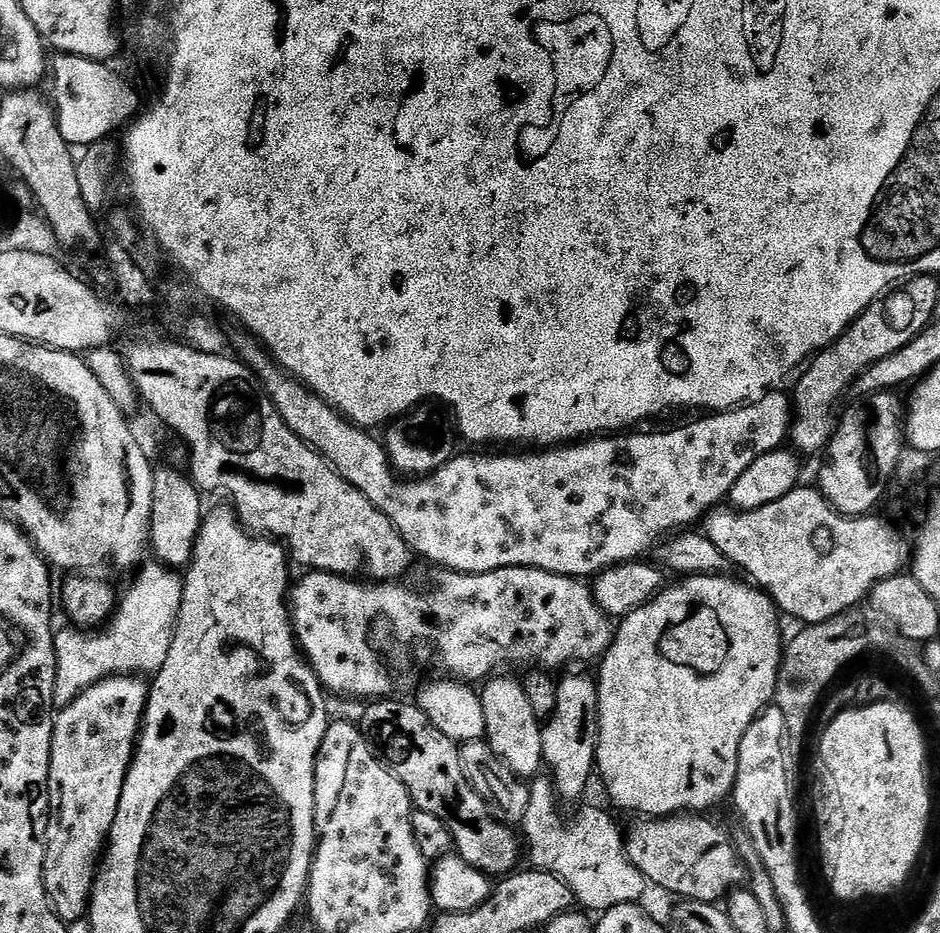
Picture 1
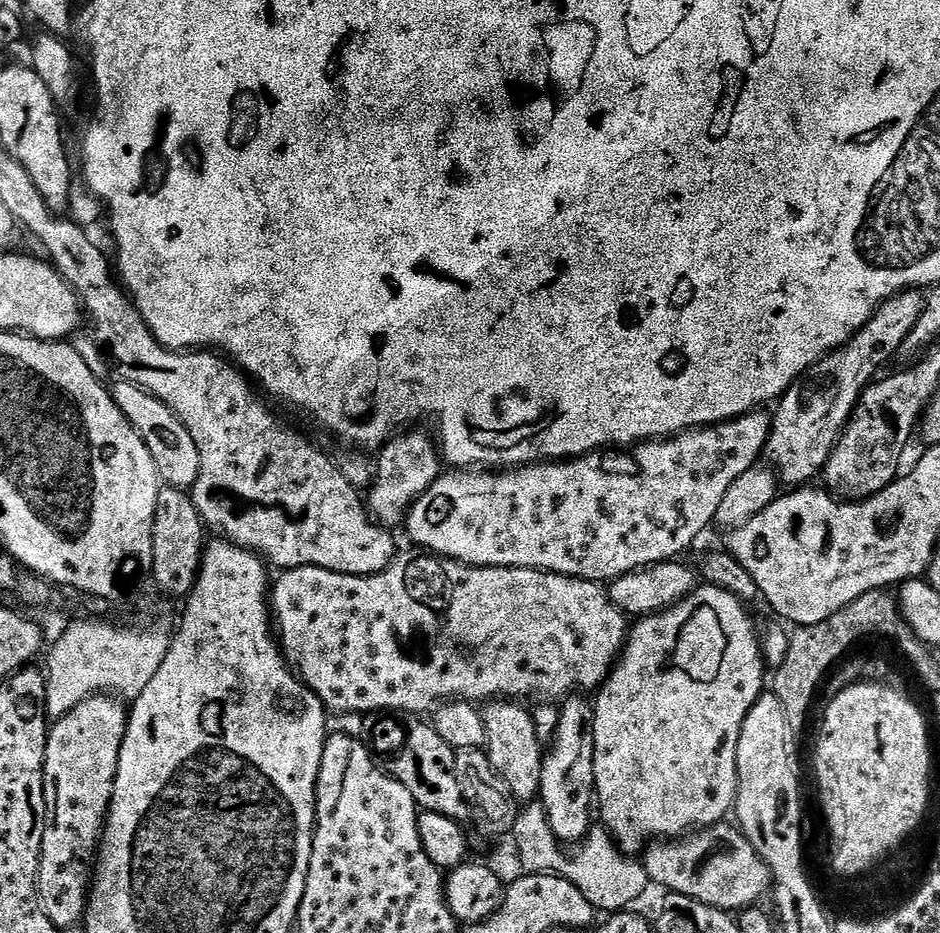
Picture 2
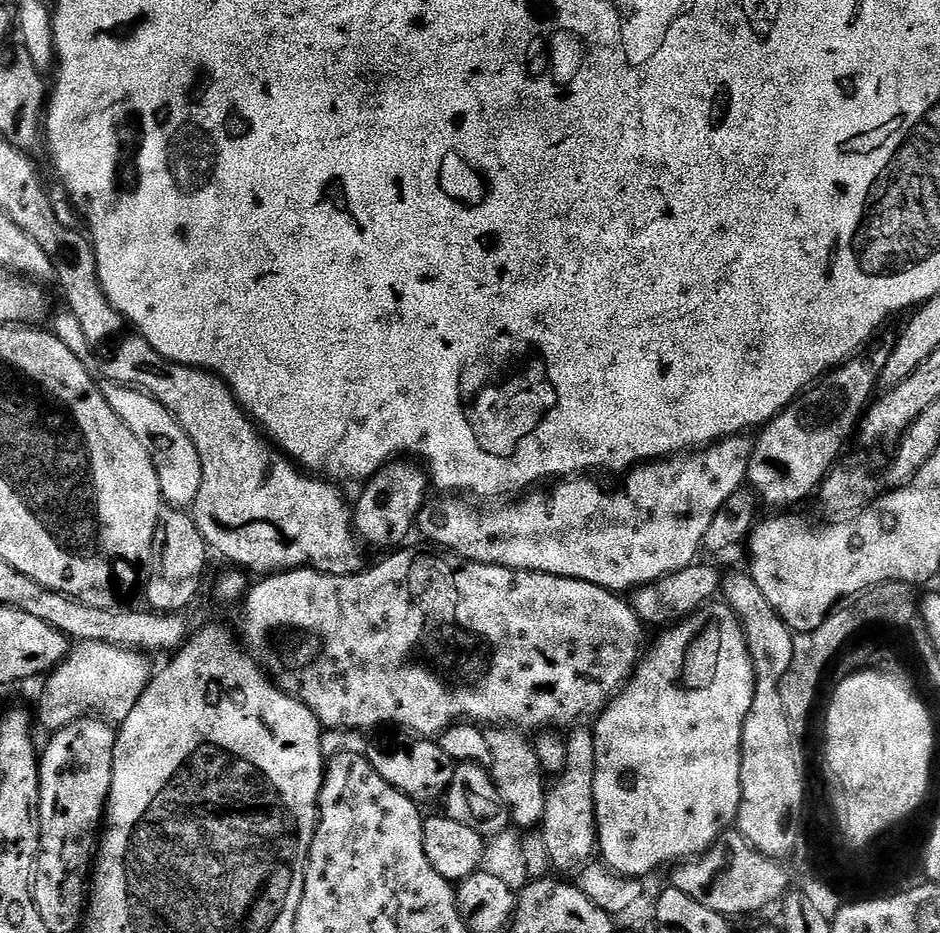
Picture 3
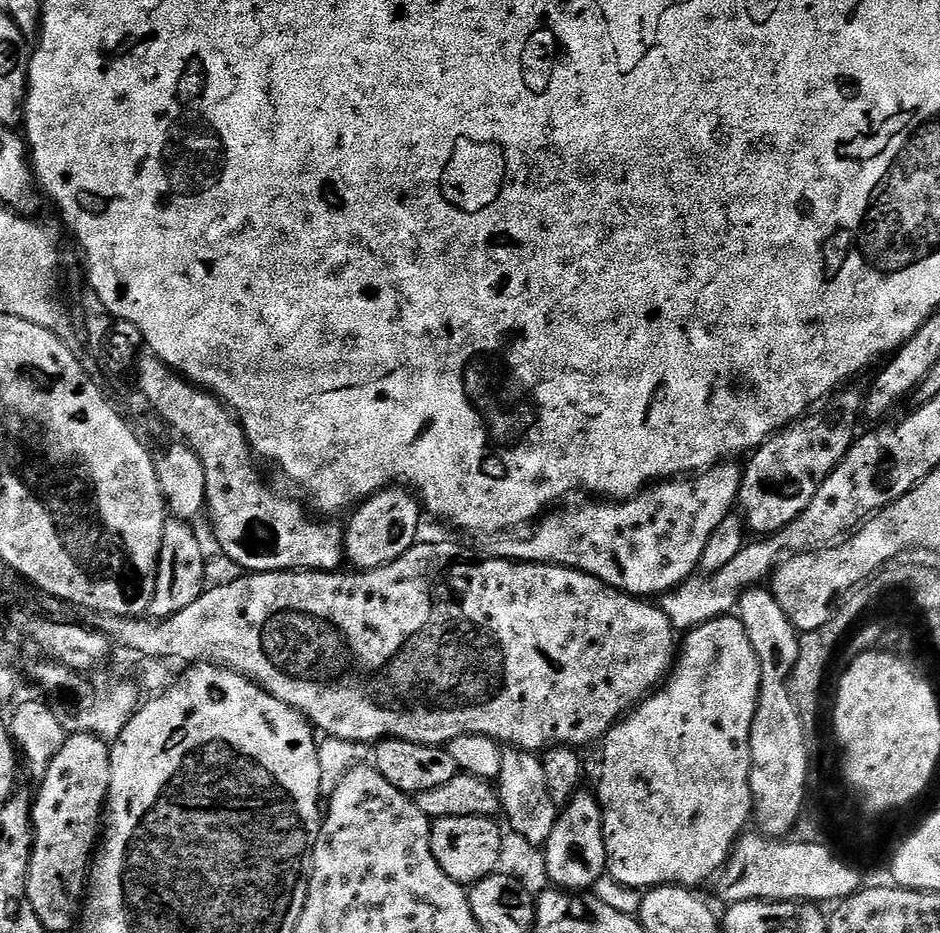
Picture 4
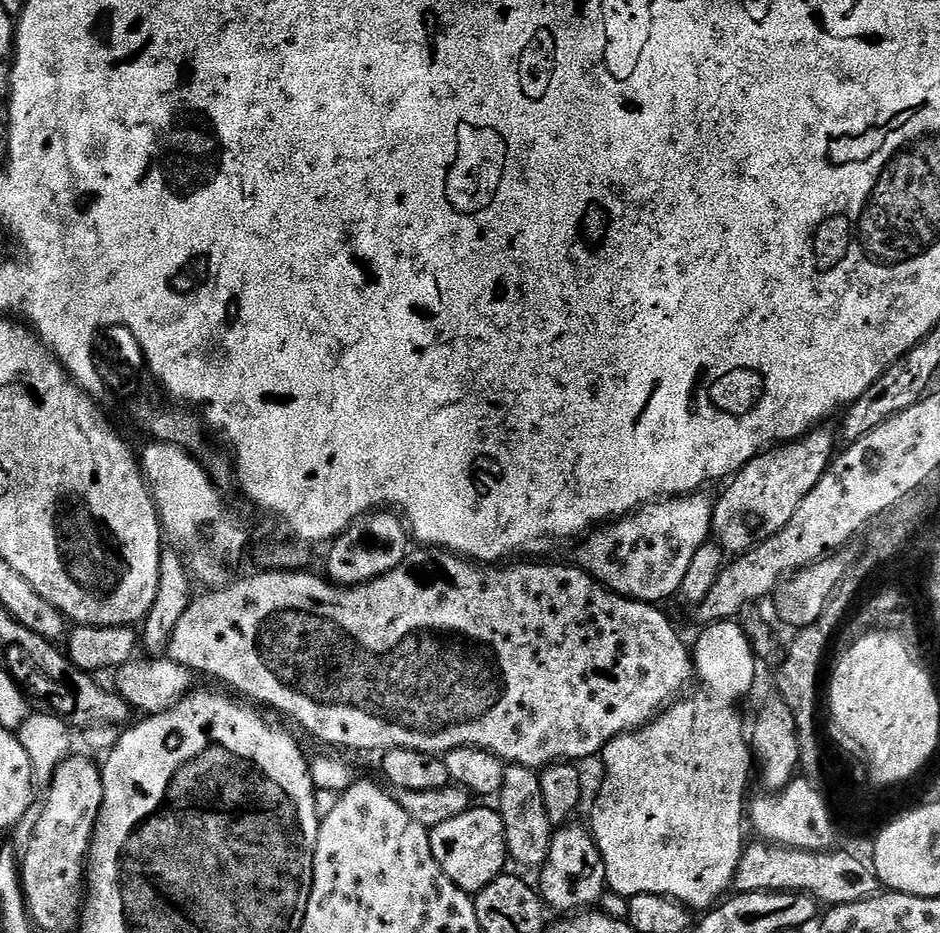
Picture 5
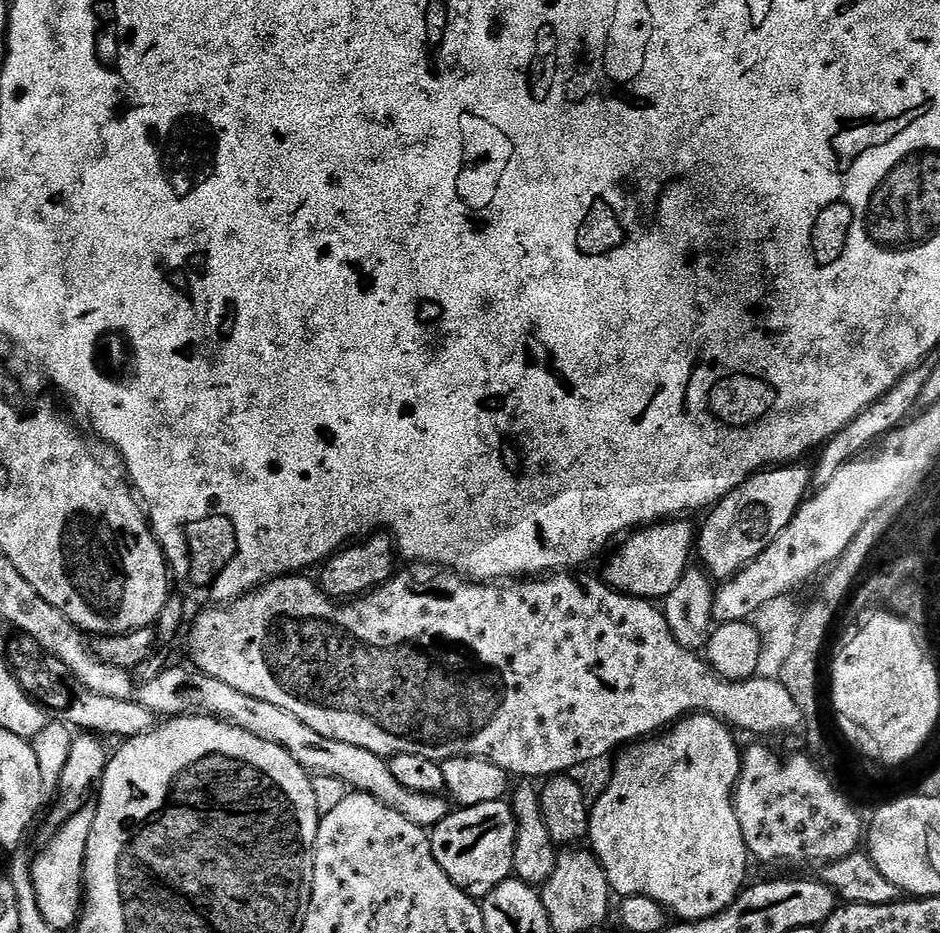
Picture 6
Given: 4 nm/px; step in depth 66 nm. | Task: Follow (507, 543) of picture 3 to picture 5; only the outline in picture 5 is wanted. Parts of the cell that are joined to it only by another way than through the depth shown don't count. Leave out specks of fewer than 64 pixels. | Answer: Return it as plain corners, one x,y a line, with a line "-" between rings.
704,495
674,496
657,500
619,517
615,522
605,523
589,531
579,541
581,544
576,552
575,563
589,572
599,584
620,596
627,596
629,600
642,600
646,604
659,605
660,600
675,597
682,586
682,578
686,578
686,569
694,559
694,554
698,554
700,547
709,543
712,536
714,500
713,497

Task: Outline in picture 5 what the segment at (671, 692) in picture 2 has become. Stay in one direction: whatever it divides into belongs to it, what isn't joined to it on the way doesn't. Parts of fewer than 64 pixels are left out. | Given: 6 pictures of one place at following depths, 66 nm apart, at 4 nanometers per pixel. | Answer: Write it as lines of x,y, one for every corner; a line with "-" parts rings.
730,619
723,620
717,624
707,625
707,627
703,629
704,633
702,633
696,640
696,648
694,644
694,647
691,649
695,679
697,681
701,680
701,682
704,683
704,689
702,689
697,696
685,695
683,698
677,700
676,703
669,704
655,720
651,720
651,722
649,722
649,724
644,728
638,728
634,732
624,732
620,736
615,736
615,738
604,747
604,751
602,753
602,761
604,760
604,781
601,782
600,793
597,794
596,801
592,804
592,824
590,823
590,831
592,836
596,839
596,845
602,854
602,862
606,866
606,878
608,879
607,887
617,896
623,896
625,898
631,898
633,896
666,896
669,900
676,901
677,904
683,904
684,907
689,910
695,910
695,908
704,908
703,910
708,910
711,909
717,902
723,901
726,893
733,887
736,879
736,871
738,870
738,862
742,858
742,854
746,847
746,839
744,840
744,824
746,828
746,800
744,804
744,795
748,792
748,779
750,779
751,776
754,776
754,753
750,747
749,737
746,735
746,728
744,732
744,720
740,717
739,710
736,709
736,703
738,703
739,700
755,686
756,663
758,663
756,651
752,648
752,642
748,638
747,631
745,631
743,627
739,628
736,623
737,621
735,619

